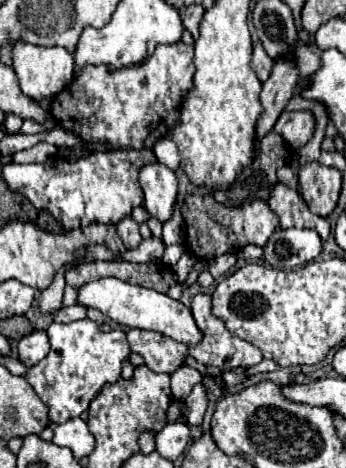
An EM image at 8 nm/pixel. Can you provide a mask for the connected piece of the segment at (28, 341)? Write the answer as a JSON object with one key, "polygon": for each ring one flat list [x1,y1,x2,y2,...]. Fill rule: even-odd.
{"polygon":[[34,330,32,334,26,334,18,342,18,360,24,366,34,366,38,364,50,350,50,342,44,330]]}

